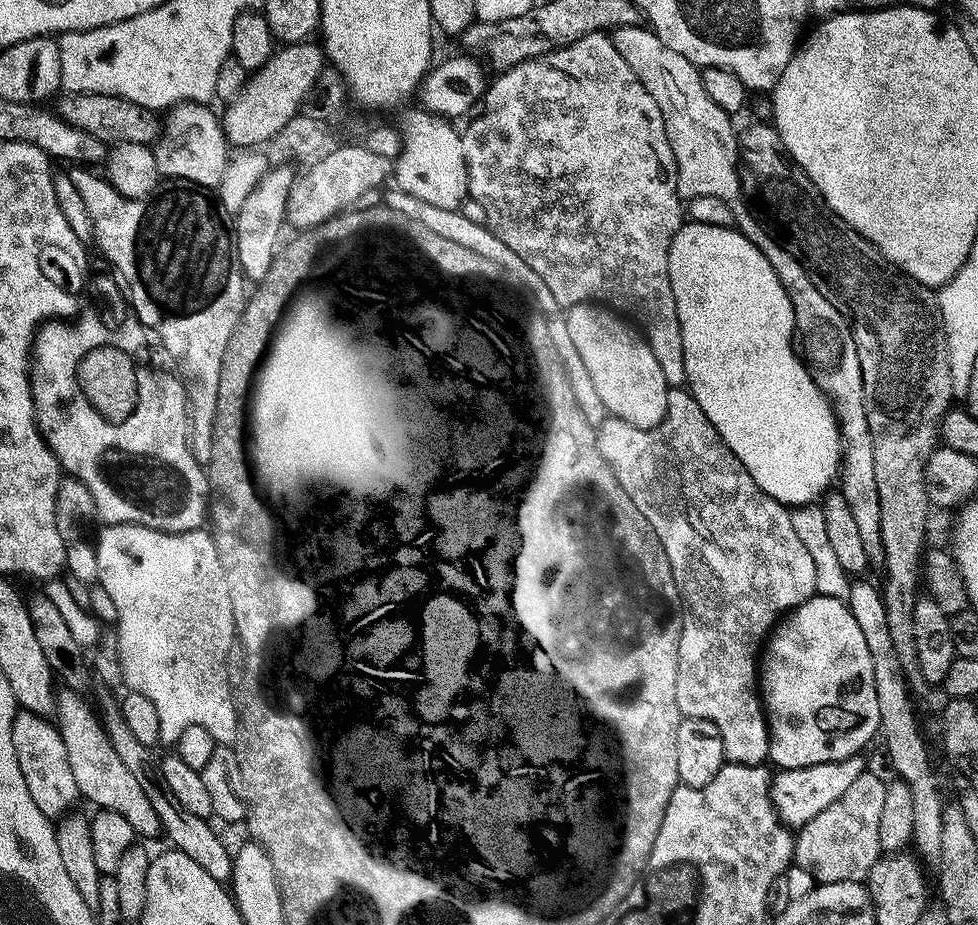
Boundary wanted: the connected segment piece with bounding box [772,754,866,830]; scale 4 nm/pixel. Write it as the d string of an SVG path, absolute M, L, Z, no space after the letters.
M857 754L844 760L835 760L825 764L815 764L805 768L781 768L772 777L772 805L780 815L780 821L789 829L799 830L810 818L822 814L830 802L838 802L842 794L866 771L865 757Z

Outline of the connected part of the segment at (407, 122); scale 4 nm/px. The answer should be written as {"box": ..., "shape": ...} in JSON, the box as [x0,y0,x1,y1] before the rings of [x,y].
{"box":[394,110,469,208],"shape":[[[417,110],[418,112],[408,112],[398,121],[398,127],[404,137],[404,148],[400,152],[400,159],[394,164],[394,180],[400,189],[406,194],[414,194],[414,198],[422,198],[422,202],[431,202],[433,206],[442,206],[443,208],[460,208],[463,200],[469,199],[468,194],[468,163],[464,161],[464,141],[459,131],[455,132],[451,128],[453,126],[447,119],[442,116],[433,115],[425,110]]]}

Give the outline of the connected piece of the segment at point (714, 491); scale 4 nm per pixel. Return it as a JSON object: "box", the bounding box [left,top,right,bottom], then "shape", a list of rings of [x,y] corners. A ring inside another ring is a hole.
{"box":[596,387,817,764],"shape":[[[669,387],[668,409],[658,426],[639,428],[609,415],[598,428],[596,441],[630,502],[642,510],[658,534],[670,562],[682,605],[676,671],[676,701],[681,717],[714,722],[724,739],[725,757],[731,763],[764,764],[768,760],[768,725],[758,691],[758,657],[777,621],[817,595],[814,558],[810,558],[794,531],[791,511],[757,488],[746,466],[738,462],[730,446],[714,430],[687,387]],[[736,567],[744,568],[744,581]]]}

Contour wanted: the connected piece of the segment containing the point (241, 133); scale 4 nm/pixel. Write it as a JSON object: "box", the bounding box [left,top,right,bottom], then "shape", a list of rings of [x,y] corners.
{"box":[222,42,326,150],"shape":[[[312,42],[289,44],[273,51],[272,57],[247,77],[247,83],[238,93],[236,100],[223,109],[225,112],[222,113],[222,125],[228,144],[232,146],[237,144],[236,148],[240,150],[252,150],[268,143],[290,118],[294,118],[301,111],[304,101],[308,99],[308,93],[317,87],[316,79],[319,78],[323,68],[326,68],[326,57],[317,45],[316,48],[312,45]]]}

